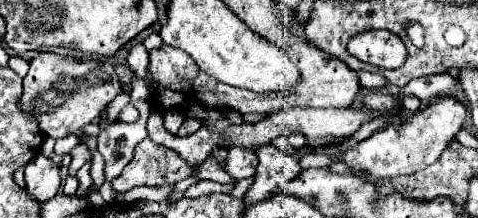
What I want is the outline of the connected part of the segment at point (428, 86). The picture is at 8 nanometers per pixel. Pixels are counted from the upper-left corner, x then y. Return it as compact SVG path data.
M434 74L434 76L420 76L402 88L402 96L414 94L422 102L430 102L432 98L448 96L448 90L456 86L456 80L450 74Z

